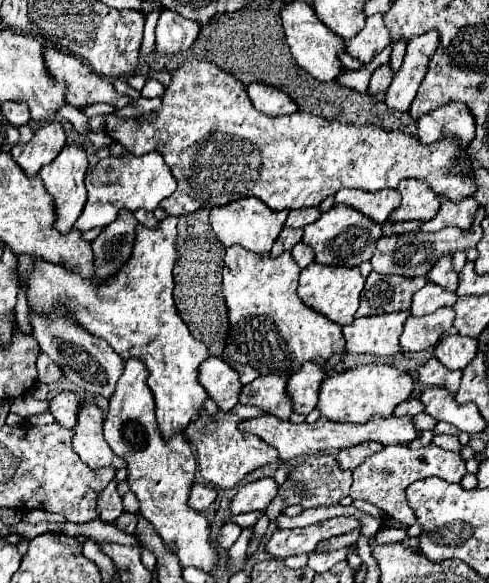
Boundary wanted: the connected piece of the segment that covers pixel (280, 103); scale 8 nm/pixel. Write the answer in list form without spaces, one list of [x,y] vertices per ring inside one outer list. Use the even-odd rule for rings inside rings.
[[[251,83],[247,87],[249,99],[253,107],[269,117],[281,117],[281,115],[291,115],[297,111],[297,105],[279,89],[273,89],[263,83]]]

